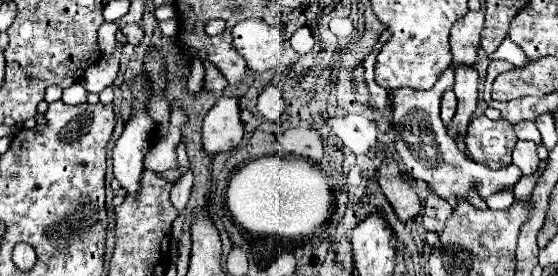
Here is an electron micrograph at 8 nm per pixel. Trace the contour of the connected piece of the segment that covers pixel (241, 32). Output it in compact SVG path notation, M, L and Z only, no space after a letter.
M244 20L232 28L234 46L246 60L248 68L256 72L278 66L284 52L282 30L264 20Z

